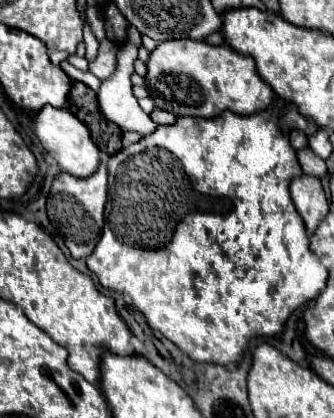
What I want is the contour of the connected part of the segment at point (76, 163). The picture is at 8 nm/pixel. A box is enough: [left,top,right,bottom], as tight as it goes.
[33,105,101,177]

